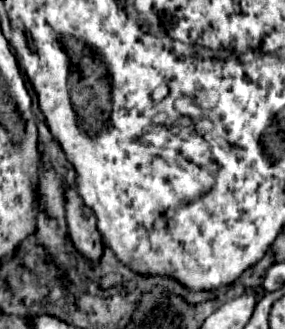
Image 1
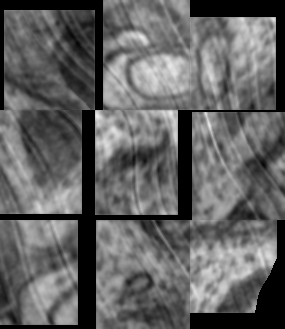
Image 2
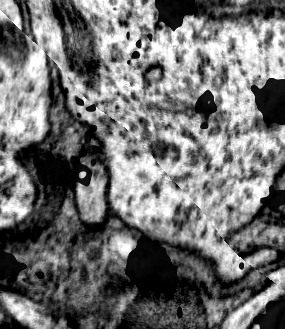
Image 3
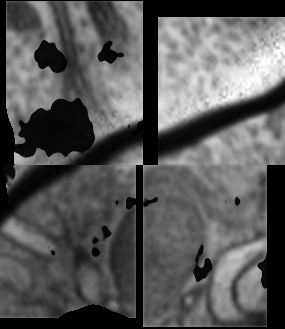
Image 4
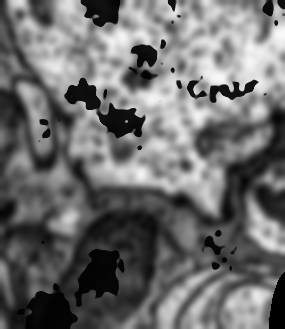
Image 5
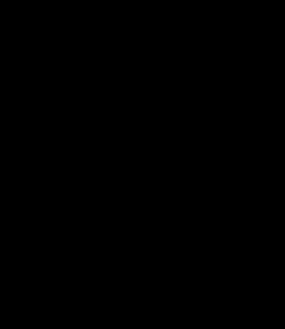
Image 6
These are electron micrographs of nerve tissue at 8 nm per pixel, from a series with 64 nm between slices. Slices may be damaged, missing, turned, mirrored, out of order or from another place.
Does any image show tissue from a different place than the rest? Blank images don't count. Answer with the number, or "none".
none

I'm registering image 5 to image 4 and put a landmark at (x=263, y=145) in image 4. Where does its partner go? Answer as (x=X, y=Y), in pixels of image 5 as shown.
(x=188, y=161)

